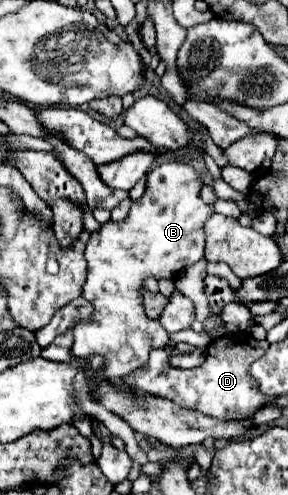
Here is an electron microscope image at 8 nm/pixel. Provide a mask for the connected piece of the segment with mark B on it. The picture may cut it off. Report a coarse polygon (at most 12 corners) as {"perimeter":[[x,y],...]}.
{"perimeter":[[149,172],[123,222],[91,232],[73,356],[121,380],[169,334],[145,278],[205,254],[203,180]]}

